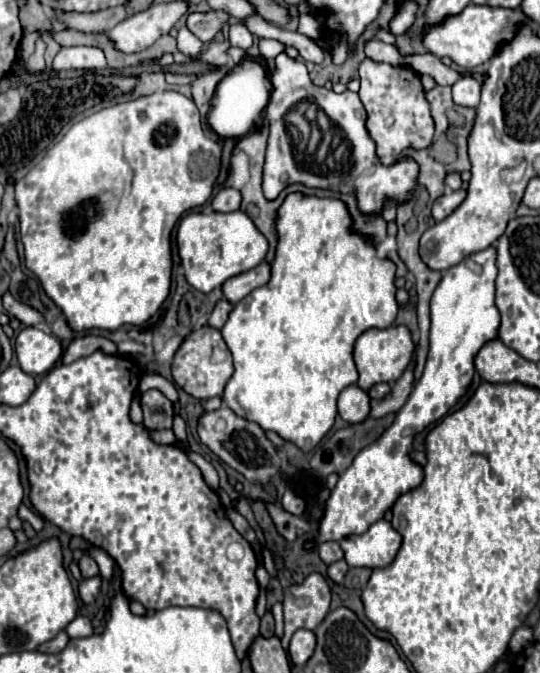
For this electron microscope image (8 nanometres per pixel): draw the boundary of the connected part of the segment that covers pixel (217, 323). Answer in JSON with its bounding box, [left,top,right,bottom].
[209,299,233,329]

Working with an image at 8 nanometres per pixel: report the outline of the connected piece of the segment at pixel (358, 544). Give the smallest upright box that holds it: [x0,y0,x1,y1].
[339,519,401,567]

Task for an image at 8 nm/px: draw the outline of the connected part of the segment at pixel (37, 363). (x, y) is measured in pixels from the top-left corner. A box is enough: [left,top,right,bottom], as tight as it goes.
[15,327,63,375]

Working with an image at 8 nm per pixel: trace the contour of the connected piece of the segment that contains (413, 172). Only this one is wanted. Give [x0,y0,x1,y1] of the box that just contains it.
[263,53,419,215]

